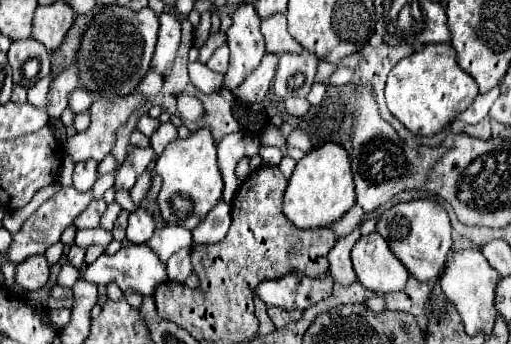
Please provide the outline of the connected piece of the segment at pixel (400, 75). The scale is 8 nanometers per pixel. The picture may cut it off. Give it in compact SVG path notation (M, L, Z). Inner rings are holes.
M427 44L421 52L403 58L395 70L391 70L385 86L385 100L391 114L413 136L437 134L449 126L457 114L467 110L477 94L479 88L475 80L459 68L455 50L445 44Z

